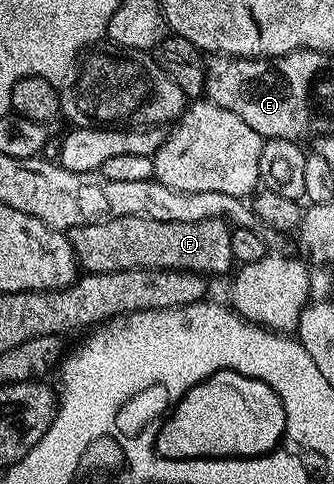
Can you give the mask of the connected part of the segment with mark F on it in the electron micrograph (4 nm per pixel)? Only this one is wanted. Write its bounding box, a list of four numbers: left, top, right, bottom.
[67,217,233,277]

